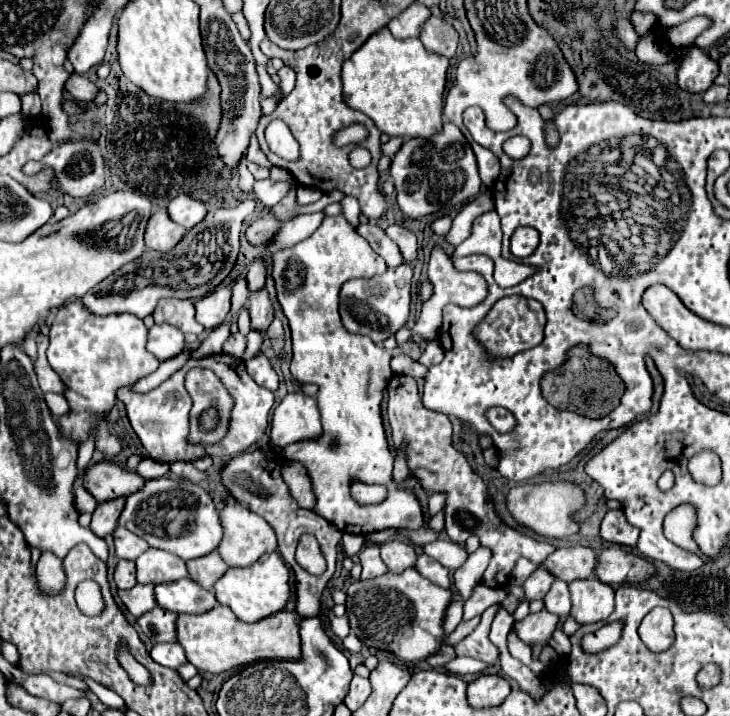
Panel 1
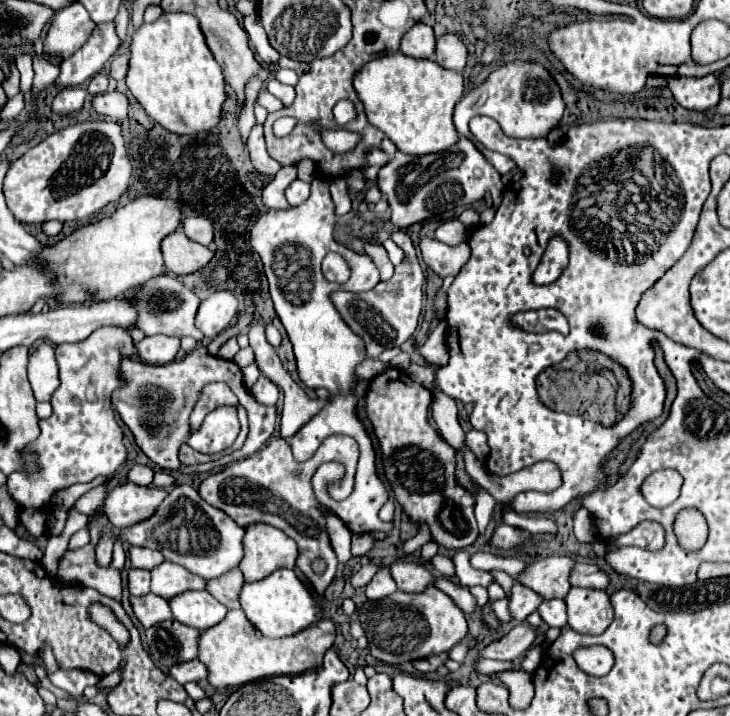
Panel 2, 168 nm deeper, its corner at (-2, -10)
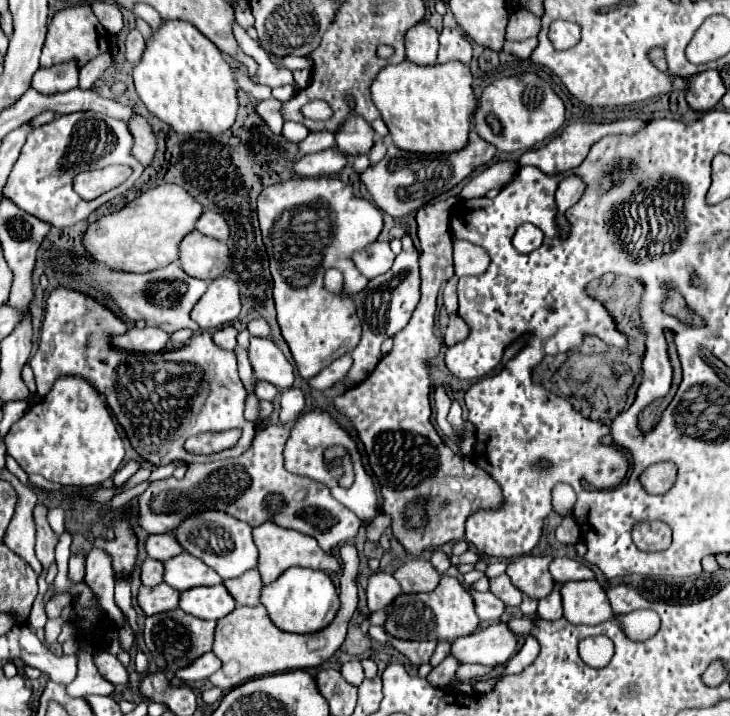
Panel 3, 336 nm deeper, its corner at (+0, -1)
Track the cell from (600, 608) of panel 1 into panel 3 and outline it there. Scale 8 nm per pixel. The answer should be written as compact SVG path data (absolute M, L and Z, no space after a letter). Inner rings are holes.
M596 579L564 583L560 593L564 603L564 617L570 623L600 625L612 617L606 591Z

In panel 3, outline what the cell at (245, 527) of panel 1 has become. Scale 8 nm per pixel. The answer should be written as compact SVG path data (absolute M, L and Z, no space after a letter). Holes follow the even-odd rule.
M266 521L264 525L258 525L252 529L252 537L256 541L258 553L260 553L260 577L264 577L264 583L272 583L282 571L286 571L292 565L300 565L300 567L310 567L310 569L322 569L322 571L341 572L341 566L332 555L324 553L316 539L298 533L298 531L290 531L284 527L276 527L272 521Z

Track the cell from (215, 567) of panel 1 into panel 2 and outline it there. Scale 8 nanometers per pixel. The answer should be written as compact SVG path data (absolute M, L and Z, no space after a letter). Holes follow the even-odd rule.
M232 570L230 574L224 574L222 578L214 578L208 580L206 590L218 600L222 602L228 610L240 608L240 590L244 586L244 576L240 570Z

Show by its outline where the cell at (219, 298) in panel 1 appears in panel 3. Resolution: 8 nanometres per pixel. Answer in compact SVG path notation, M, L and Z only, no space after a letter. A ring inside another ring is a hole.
M220 277L208 285L206 293L194 305L192 319L202 329L218 329L236 319L238 313L240 313L238 283L228 277Z

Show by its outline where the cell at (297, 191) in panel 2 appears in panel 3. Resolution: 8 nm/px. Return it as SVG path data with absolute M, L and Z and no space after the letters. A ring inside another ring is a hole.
M336 147L334 151L328 149L328 151L322 151L322 153L316 153L316 155L306 155L306 157L302 157L302 159L294 165L292 173L294 173L294 177L298 177L298 179L334 175L334 173L342 171L342 169L348 165L348 161L350 161L350 159L348 159L346 155L342 155L342 153L338 151L338 147Z

